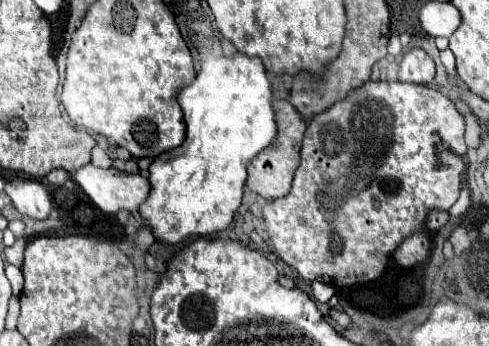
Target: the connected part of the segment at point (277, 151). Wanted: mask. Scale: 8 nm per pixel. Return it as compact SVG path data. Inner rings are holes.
M276 100L272 106L274 106L274 112L276 112L276 126L278 126L276 140L274 140L272 146L268 146L264 152L260 152L260 156L256 156L252 160L252 164L248 166L248 180L246 180L246 184L252 192L256 192L258 196L268 198L268 200L282 198L290 192L294 172L300 164L302 136L304 136L304 130L306 130L304 120L300 118L296 108L288 100Z

